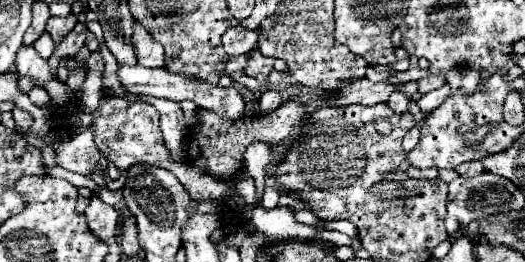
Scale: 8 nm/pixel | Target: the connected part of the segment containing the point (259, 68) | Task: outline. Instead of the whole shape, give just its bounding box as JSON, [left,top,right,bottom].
[244,48,272,82]

